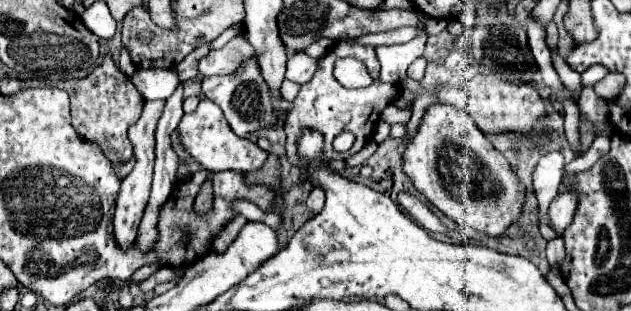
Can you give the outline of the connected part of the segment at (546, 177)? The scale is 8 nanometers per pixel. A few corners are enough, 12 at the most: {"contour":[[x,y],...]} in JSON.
{"contour":[[560,151],[544,153],[534,171],[540,232],[555,239],[548,207],[564,177]]}

